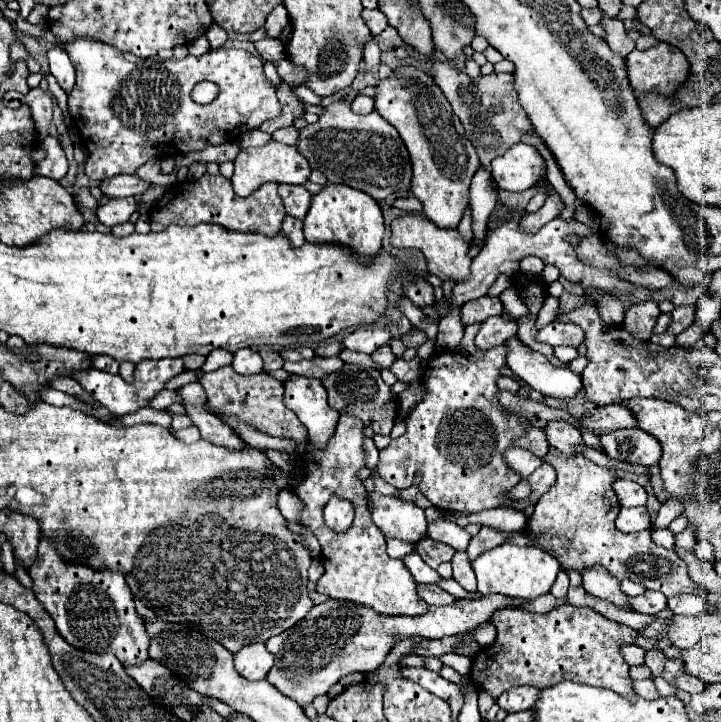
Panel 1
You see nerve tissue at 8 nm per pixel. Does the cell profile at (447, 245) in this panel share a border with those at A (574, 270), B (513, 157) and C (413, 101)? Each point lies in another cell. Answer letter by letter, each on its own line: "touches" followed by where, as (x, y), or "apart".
A: touches (469, 273)
B: apart
C: touches (436, 224)

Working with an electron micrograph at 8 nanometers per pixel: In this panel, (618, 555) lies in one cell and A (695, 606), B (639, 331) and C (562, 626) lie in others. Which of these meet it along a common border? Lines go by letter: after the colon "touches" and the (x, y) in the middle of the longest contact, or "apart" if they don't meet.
A: touches (689, 593)
B: apart
C: apart

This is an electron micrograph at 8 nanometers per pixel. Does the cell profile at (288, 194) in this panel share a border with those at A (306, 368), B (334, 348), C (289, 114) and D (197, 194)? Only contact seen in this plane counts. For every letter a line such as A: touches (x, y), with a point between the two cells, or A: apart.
A: apart
B: apart
C: apart
D: touches (281, 200)

